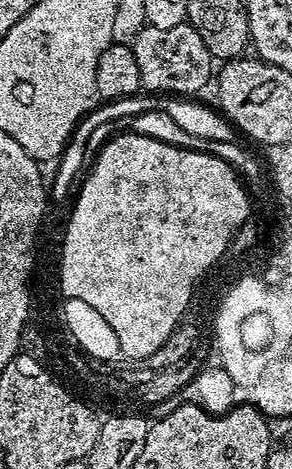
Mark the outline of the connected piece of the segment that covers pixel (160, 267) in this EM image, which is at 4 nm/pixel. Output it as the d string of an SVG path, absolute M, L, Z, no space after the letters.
M125 133L125 135L117 136L116 139L109 140L100 149L99 156L94 156L74 196L75 208L72 209L71 220L67 223L67 236L63 239L63 256L59 259L58 290L68 287L71 295L83 295L88 302L99 300L99 306L105 307L113 317L113 321L118 324L119 340L126 345L132 357L143 357L147 351L151 354L156 353L178 326L175 315L179 315L179 311L183 311L183 303L187 303L187 291L191 291L191 282L199 275L199 266L207 263L207 255L215 255L215 249L211 247L217 247L217 225L221 221L239 223L239 185L244 180L240 178L235 183L223 183L223 175L231 175L234 171L234 167L213 154L174 147L172 144L162 143L149 136Z

